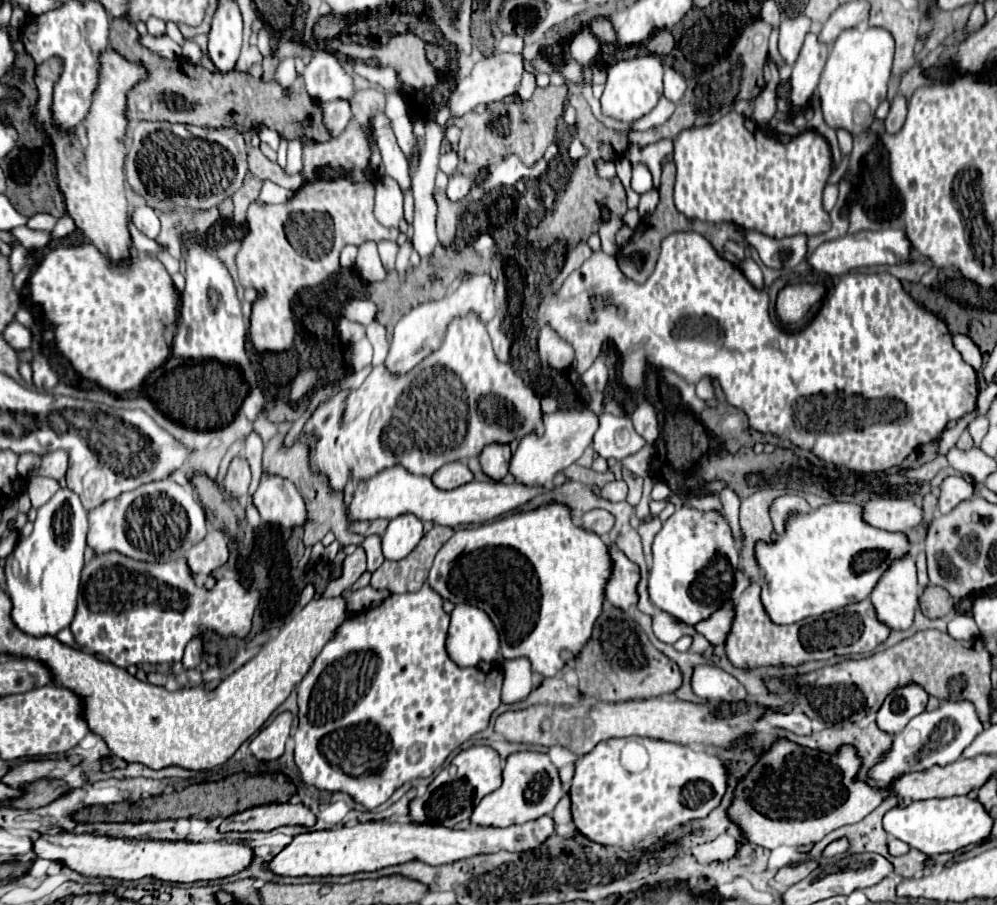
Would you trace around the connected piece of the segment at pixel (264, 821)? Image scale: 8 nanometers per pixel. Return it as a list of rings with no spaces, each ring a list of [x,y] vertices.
[[[262,804],[248,808],[240,814],[232,814],[224,818],[220,832],[270,832],[280,826],[300,824],[312,828],[316,824],[316,814],[304,804]]]

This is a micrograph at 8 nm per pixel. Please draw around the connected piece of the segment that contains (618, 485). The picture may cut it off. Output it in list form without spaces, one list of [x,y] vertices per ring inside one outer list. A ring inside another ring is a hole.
[[[614,480],[614,482],[608,482],[602,490],[600,490],[600,496],[610,500],[610,502],[622,502],[626,498],[626,484],[622,480]]]

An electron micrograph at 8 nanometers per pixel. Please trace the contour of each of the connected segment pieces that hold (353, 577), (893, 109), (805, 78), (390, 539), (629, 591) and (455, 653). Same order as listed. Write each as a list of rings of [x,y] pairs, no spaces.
[[[358,546],[354,554],[346,556],[344,566],[342,566],[342,574],[338,578],[332,578],[324,590],[324,598],[332,598],[332,596],[340,596],[342,592],[350,590],[352,584],[364,574],[366,570],[366,554],[364,550]]]
[[[896,94],[892,100],[890,100],[890,114],[888,118],[884,120],[884,126],[886,126],[886,132],[888,134],[894,134],[902,128],[906,120],[906,98],[902,94]]]
[[[810,32],[792,68],[792,78],[790,78],[792,112],[798,112],[800,108],[804,108],[812,98],[826,60],[828,60],[828,46],[818,40],[818,34]]]
[[[396,516],[382,534],[382,554],[388,560],[406,558],[422,538],[422,522],[416,516]]]
[[[610,546],[610,560],[612,560],[612,574],[606,582],[606,600],[614,604],[616,608],[628,610],[638,602],[636,584],[640,580],[638,566],[626,558],[624,552],[620,552],[616,546]]]
[[[458,604],[450,614],[450,630],[448,630],[448,644],[446,644],[450,658],[458,666],[478,666],[480,662],[494,662],[500,650],[500,636],[494,628],[492,620],[476,606]]]

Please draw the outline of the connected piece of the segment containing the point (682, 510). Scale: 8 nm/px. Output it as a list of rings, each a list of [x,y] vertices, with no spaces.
[[[678,506],[676,512],[664,522],[662,530],[656,534],[652,544],[654,564],[648,574],[648,594],[656,608],[672,614],[674,618],[694,626],[700,620],[716,612],[732,594],[734,574],[738,570],[738,546],[732,536],[732,528],[722,512],[710,510],[702,512],[690,506]]]

